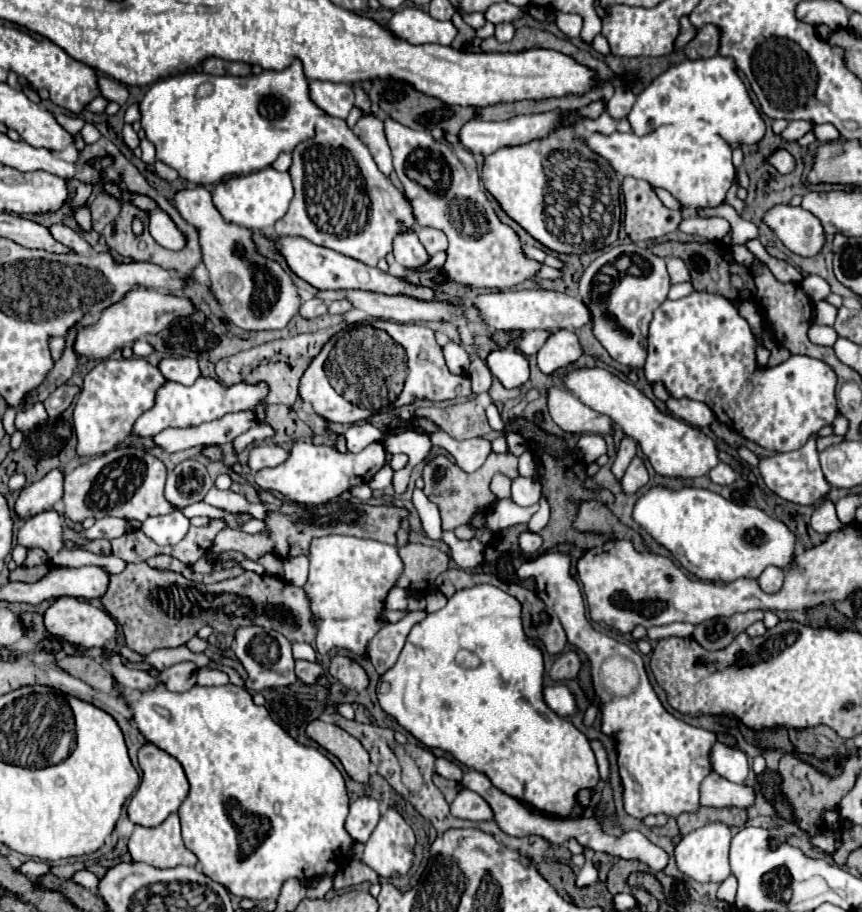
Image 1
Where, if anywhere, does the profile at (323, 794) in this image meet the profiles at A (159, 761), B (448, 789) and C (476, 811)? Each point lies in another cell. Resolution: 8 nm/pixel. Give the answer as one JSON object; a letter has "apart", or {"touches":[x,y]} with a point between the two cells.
{"A":{"touches":[179,764]},"B":"apart","C":"apart"}

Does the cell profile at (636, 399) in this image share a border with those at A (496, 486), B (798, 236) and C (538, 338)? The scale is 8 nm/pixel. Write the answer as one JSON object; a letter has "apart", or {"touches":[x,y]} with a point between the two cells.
{"A":"apart","B":"apart","C":"apart"}

